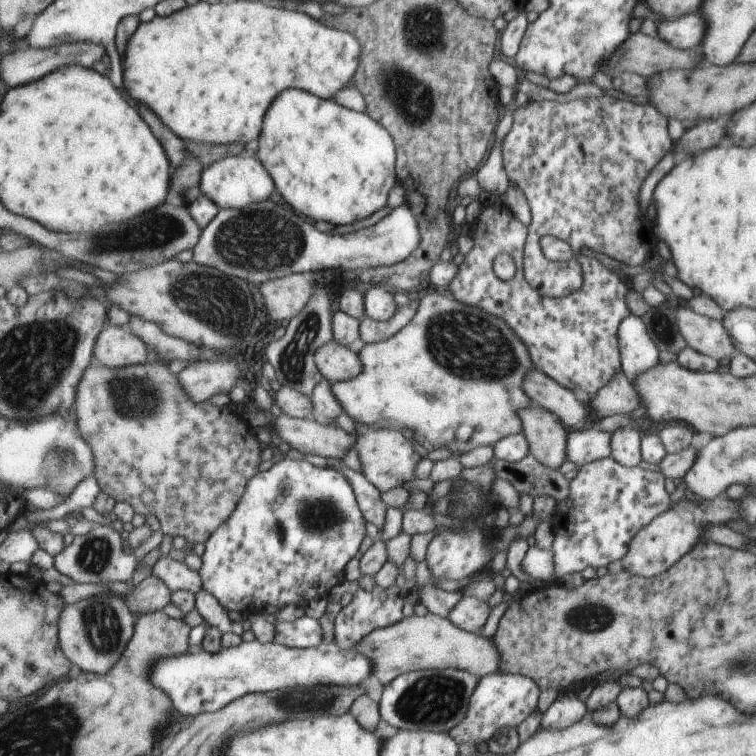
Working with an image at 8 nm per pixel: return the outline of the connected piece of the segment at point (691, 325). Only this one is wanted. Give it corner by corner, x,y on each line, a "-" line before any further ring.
680,308
674,322
678,324
678,334
682,334
686,347
717,361
730,358
736,353
724,320
718,322
696,314
691,308

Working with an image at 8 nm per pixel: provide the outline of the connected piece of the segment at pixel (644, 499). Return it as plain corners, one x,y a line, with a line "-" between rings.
611,456
598,459
586,466
581,466
575,478
570,481
570,494
566,500
556,505
556,513
551,519
555,539
551,550
554,554
556,576
563,580
574,572
586,568
608,566
610,562
621,560
628,552
628,544
645,526
648,526
658,514
666,512
673,505
666,492
666,478
658,470
646,470
642,466
626,468
618,464

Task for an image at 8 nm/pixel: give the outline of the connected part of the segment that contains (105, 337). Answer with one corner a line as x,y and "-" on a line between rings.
109,324
104,326
95,339
93,354
102,366
112,370
120,370
128,368
128,366
144,364
148,358
148,347
136,334
132,334
129,325
114,326

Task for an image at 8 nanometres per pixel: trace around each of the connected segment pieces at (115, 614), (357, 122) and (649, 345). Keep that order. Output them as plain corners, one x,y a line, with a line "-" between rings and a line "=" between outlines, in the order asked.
103,592
74,604
65,604
60,618
62,652
86,673
109,673
126,650
134,634
135,621
125,599
114,592
=
286,90
272,102
272,114
268,108
260,132
256,156
274,178
280,196
296,212
312,220
352,224
366,220
388,202
388,194
397,182
397,150
388,130
374,122
369,114
302,90
=
632,312
618,328
621,371
630,382
659,363
659,348
647,332
643,317

